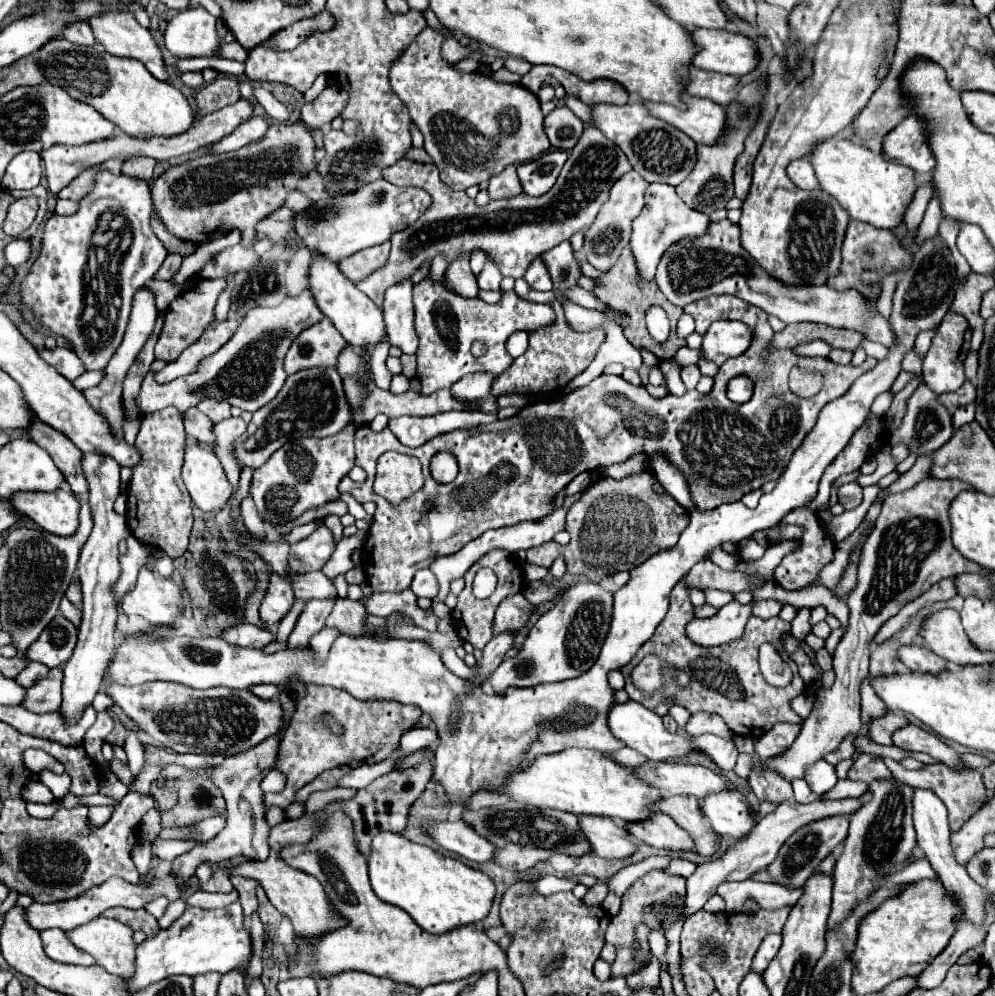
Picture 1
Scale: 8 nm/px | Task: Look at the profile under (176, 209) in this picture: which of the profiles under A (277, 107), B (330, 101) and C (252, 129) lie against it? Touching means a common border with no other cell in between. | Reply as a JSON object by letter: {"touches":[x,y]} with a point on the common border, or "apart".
{"A":{"touches":[281,122]},"B":{"touches":[303,121]},"C":{"touches":[241,146]}}

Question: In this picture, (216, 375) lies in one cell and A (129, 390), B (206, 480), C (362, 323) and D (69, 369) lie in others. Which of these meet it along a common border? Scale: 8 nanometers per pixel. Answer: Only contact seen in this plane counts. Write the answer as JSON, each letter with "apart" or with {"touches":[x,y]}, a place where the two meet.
{"A":{"touches":[140,388]},"B":"apart","C":{"touches":[315,302]},"D":"apart"}

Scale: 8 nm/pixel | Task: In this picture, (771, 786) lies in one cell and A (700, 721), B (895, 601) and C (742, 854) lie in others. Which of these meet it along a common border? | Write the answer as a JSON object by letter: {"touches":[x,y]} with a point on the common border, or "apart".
{"A":"apart","B":{"touches":[776,772]},"C":{"touches":[784,801]}}

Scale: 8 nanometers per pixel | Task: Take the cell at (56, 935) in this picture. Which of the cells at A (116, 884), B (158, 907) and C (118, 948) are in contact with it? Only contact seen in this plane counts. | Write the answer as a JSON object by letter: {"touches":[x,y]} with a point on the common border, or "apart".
{"A":{"touches":[54,927]},"B":"apart","C":{"touches":[80,948]}}

